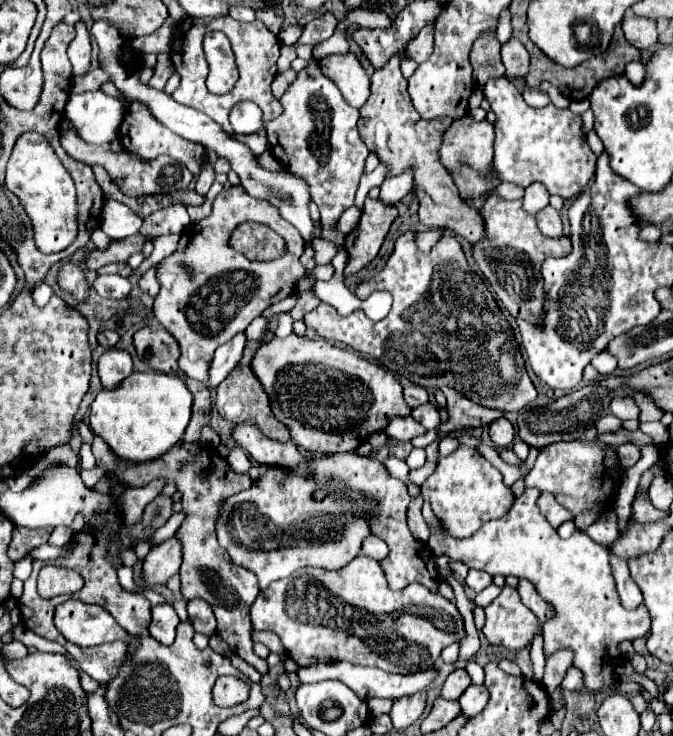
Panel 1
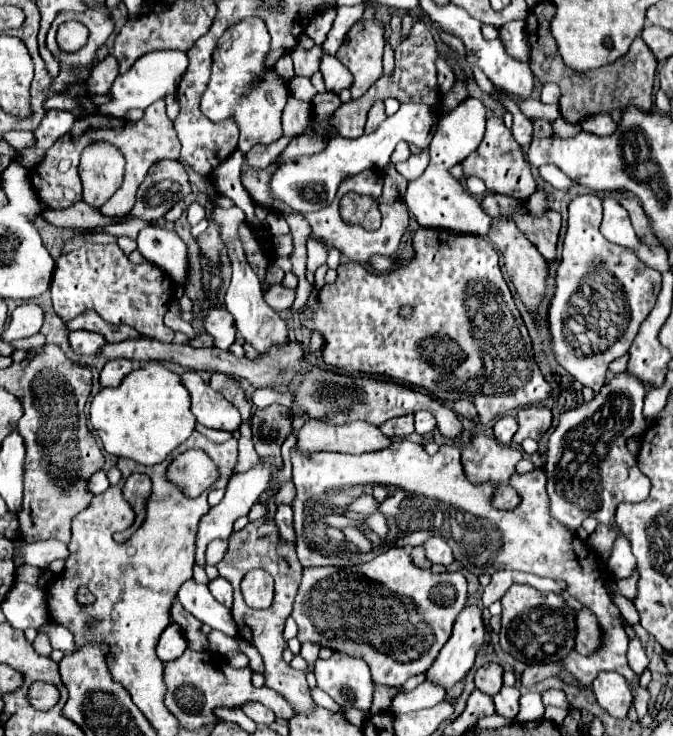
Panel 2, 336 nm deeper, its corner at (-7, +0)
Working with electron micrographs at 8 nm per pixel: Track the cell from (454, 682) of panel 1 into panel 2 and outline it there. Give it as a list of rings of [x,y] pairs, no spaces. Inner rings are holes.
[[[486,663],[476,671],[474,683],[480,691],[494,697],[502,689],[502,673],[504,673],[504,669],[498,663]]]

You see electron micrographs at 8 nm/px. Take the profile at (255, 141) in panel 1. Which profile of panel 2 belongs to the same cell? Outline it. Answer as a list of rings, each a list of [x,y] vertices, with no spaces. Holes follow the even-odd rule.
[[[246,17],[238,25],[232,25],[228,31],[224,31],[212,53],[212,75],[202,95],[200,109],[212,121],[236,117],[236,123],[240,127],[238,149],[242,153],[248,153],[258,143],[268,145],[282,137],[282,109],[290,93],[274,71],[264,73],[264,57],[268,53],[268,47],[270,35],[264,21],[258,17]],[[258,73],[264,73],[262,83],[256,89],[248,89],[250,79]]]

